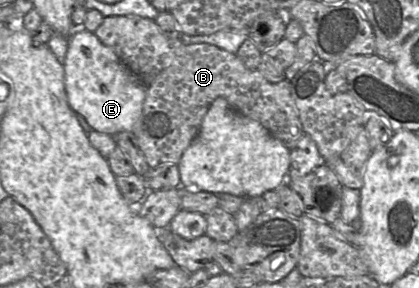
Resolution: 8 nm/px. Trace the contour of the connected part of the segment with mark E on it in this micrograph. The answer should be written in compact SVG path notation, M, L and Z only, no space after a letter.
M74 26L63 63L64 85L70 108L85 118L94 131L111 136L135 130L147 84L134 75L116 53L84 26Z

